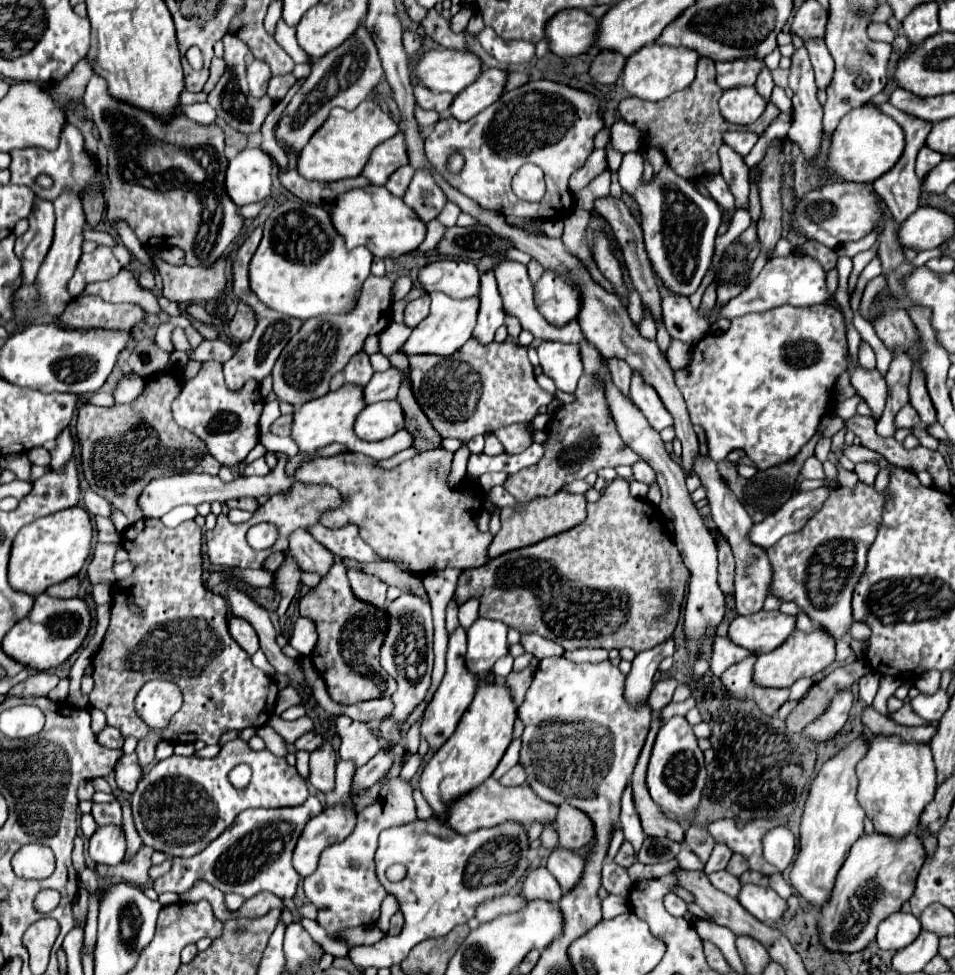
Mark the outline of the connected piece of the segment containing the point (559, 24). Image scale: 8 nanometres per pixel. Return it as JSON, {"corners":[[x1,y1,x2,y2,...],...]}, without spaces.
{"corners":[[564,9,550,17,544,25,544,37,548,39,550,53,558,57,572,57,586,53,592,47,598,19,590,17,582,9]]}

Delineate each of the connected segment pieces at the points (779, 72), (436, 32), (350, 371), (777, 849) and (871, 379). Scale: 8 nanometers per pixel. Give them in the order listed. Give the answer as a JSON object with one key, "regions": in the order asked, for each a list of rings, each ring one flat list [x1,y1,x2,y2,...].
{"regions":[[[778,67,778,69,770,71,770,73,772,73,772,79,774,79,774,85,782,87,786,91,786,95,792,97,792,89,788,89,788,71,784,71,784,69]],[[434,9,428,13,428,17,422,21,424,31,442,47,446,49,456,49,456,51,468,51,468,43,466,43,466,35,464,33,454,33,450,29,450,25,446,23,446,19,436,13]],[[360,351,360,353,356,353,356,355,350,359,350,363,346,365,346,369,340,371,340,373,332,379,330,389,336,391,336,389,340,389,340,387,346,385,346,383,364,387,364,385,372,379,372,375,374,375,374,369,372,369,372,365,370,365,370,361,368,361,368,355,366,355,364,351]],[[788,827,772,829,764,837,764,859,770,861,778,871,786,871,794,863,796,837]],[[848,357,848,371,850,371,850,381,854,385,854,389,858,391,858,395,862,395,866,399,866,403,870,405,870,409,874,411,876,419,882,415,882,409,886,405,886,395,888,395,888,387,884,377,874,369,874,371,866,371,860,365,854,365]]]}

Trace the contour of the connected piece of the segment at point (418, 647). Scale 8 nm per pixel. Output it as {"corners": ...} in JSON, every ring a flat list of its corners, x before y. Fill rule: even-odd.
{"corners":[[404,591,396,601,386,605,384,613,388,615,388,627,386,627,384,643,380,647,380,665,386,673,390,673,396,679,398,691,394,693,394,711,388,719,382,721,378,737,388,747,396,747,404,739,396,729,396,721,406,719,412,713,412,709,424,699,430,687,430,675,434,663,434,651,432,651,434,629,432,629,430,601,420,599,408,591]]}

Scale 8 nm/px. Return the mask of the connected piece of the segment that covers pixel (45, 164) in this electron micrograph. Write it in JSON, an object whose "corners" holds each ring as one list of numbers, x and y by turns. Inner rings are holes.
{"corners":[[66,123,62,133,60,133,60,145,56,151,48,151,48,149,34,149,34,147,28,147,28,149,14,149,10,151,12,155,12,165,10,165,10,171,12,171,12,183,16,185,26,185,30,187,38,197,44,197,44,199,50,199,54,201,64,189,76,189,76,193,84,195,86,193,86,187,92,185,94,189,104,183,104,191,108,191,108,181,106,177,98,177,96,175,96,167,94,167,94,161,88,157,88,153,84,151,84,137,80,133,78,127],[38,175,48,175,52,177,52,187,50,189,42,189,38,183,36,183,36,177]]}

